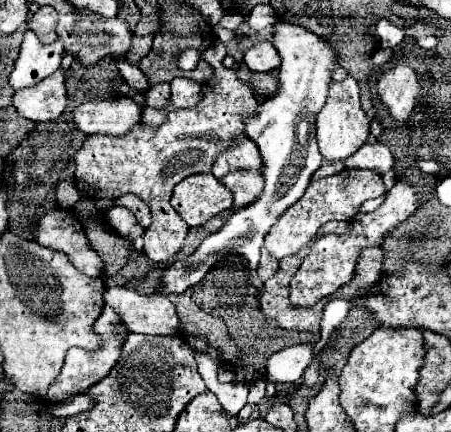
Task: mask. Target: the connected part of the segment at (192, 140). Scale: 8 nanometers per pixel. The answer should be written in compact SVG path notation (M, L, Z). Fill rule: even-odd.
M215 42L201 54L215 70L213 80L203 84L203 100L197 108L171 110L161 128L145 128L137 124L125 136L87 136L75 154L75 184L87 198L115 200L127 192L143 198L151 208L153 222L143 236L143 252L153 262L167 262L183 248L189 226L171 206L173 188L191 174L211 172L213 162L221 152L237 144L237 136L245 134L245 118L257 116L257 100L247 84L243 84L235 70L223 68L225 46Z

